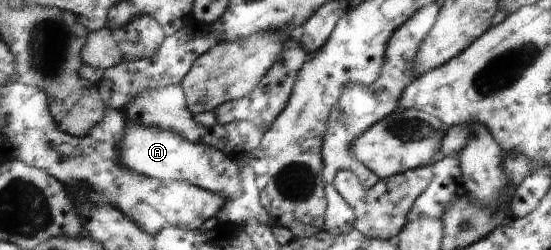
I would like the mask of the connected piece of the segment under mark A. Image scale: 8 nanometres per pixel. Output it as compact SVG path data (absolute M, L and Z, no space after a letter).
M127 120L127 136L123 136L123 166L137 172L139 176L157 180L185 181L199 188L207 188L211 192L223 192L223 196L227 198L235 198L239 194L239 160L231 162L221 150L185 142L185 138L171 134L171 130L147 126L135 120L133 126L131 120Z

